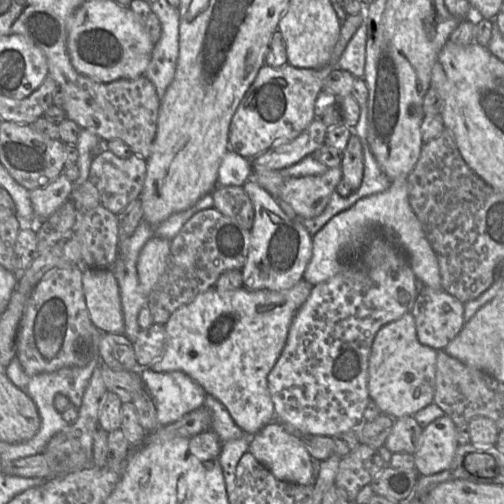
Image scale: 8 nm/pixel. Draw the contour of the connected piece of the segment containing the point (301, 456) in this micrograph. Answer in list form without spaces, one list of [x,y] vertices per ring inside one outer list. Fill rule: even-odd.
[[[273,420],[250,438],[248,451],[278,480],[309,485],[314,482],[314,459],[294,431]]]

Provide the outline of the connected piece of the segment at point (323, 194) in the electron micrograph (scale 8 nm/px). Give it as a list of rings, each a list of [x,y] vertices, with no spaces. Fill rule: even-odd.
[[[340,166],[328,168],[322,175],[288,178],[280,188],[280,198],[299,216],[317,217],[326,208],[342,177]]]

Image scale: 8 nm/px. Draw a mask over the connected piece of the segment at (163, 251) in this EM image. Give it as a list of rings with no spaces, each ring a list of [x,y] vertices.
[[[153,236],[140,251],[137,261],[137,275],[143,295],[148,297],[165,270],[170,254],[171,242]]]

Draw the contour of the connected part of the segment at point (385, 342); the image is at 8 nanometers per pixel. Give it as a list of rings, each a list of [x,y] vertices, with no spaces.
[[[412,312],[378,331],[368,362],[368,393],[380,409],[380,414],[394,419],[412,416],[433,402],[437,353],[419,342]]]

